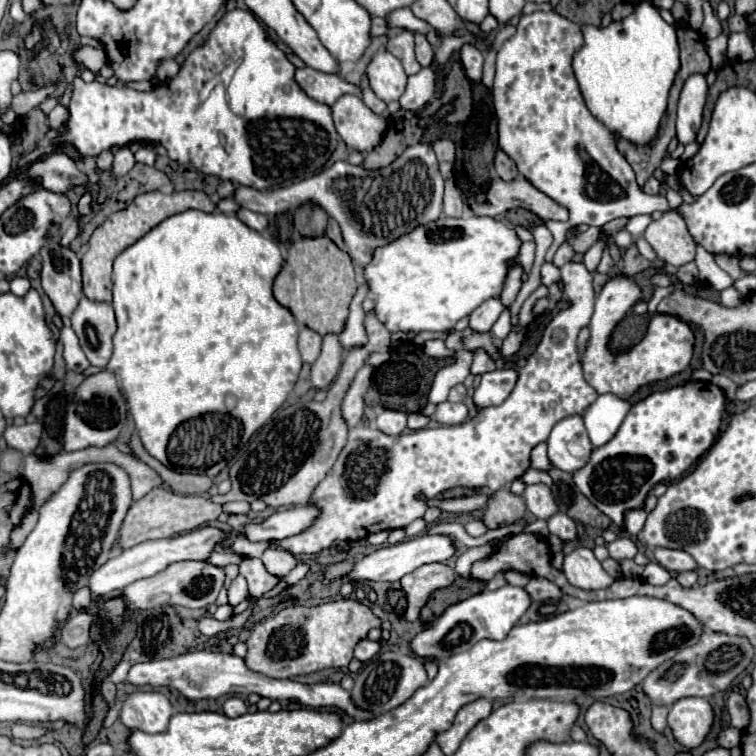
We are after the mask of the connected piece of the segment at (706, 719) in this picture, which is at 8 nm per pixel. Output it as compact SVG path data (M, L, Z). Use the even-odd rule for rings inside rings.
M705 698L677 700L669 710L669 726L673 736L685 748L699 746L713 722L711 704Z

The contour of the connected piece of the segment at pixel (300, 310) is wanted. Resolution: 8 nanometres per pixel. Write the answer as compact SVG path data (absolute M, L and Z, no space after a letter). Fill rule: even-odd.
M327 236L303 238L289 246L289 258L275 278L273 296L297 320L313 332L341 334L349 316L349 304L357 292L357 276L349 254L339 250Z

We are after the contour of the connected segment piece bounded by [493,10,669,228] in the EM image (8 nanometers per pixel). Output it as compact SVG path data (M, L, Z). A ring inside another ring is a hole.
M537 10L521 16L517 32L499 48L495 58L493 106L497 114L498 147L517 164L521 176L569 210L571 226L587 224L601 228L615 218L633 218L639 214L653 214L657 210L667 212L669 206L665 196L649 196L637 186L635 172L617 152L613 134L587 110L571 68L571 58L581 44L581 26L553 10Z

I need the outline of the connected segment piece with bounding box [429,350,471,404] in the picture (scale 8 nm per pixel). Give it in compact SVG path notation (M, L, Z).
M459 350L455 356L455 364L445 366L437 372L431 392L429 392L429 402L441 404L447 400L449 390L455 384L461 384L469 376L469 366L471 366L471 352L469 350Z

